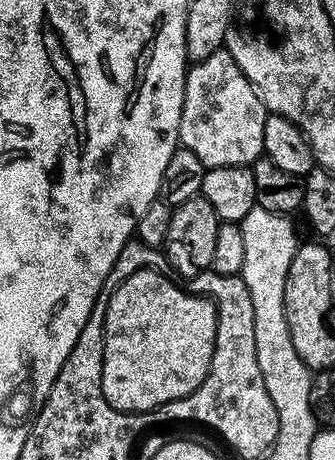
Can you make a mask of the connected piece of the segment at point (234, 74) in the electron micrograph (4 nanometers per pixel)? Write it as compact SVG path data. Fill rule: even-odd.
M222 48L189 68L184 84L179 144L194 151L205 169L235 165L251 167L264 153L269 115L250 79L242 75L242 67L234 63L228 49Z

